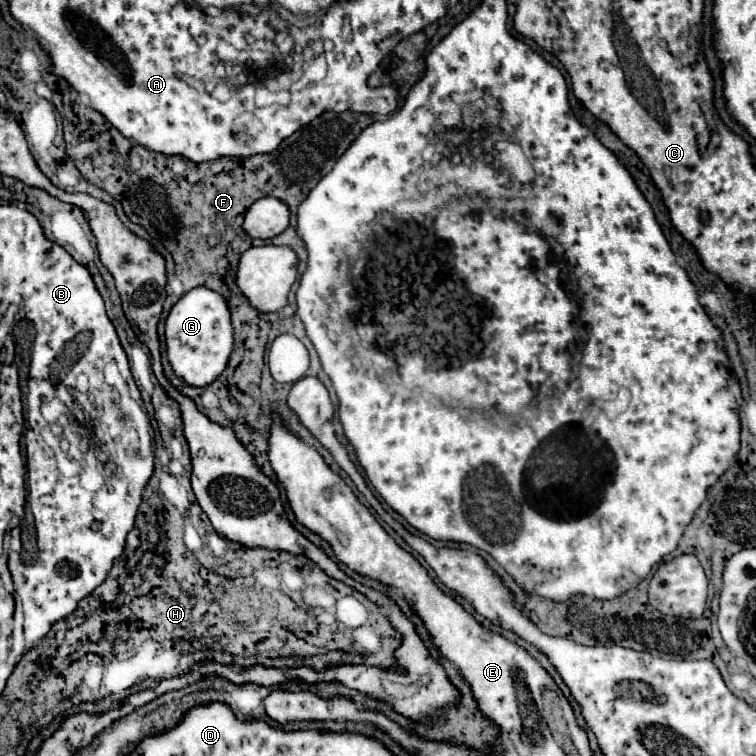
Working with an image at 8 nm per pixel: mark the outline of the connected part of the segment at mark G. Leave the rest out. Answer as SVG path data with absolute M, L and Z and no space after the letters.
M195 287L185 293L167 315L165 341L177 377L193 387L213 383L223 373L233 347L233 325L225 297L209 287Z

